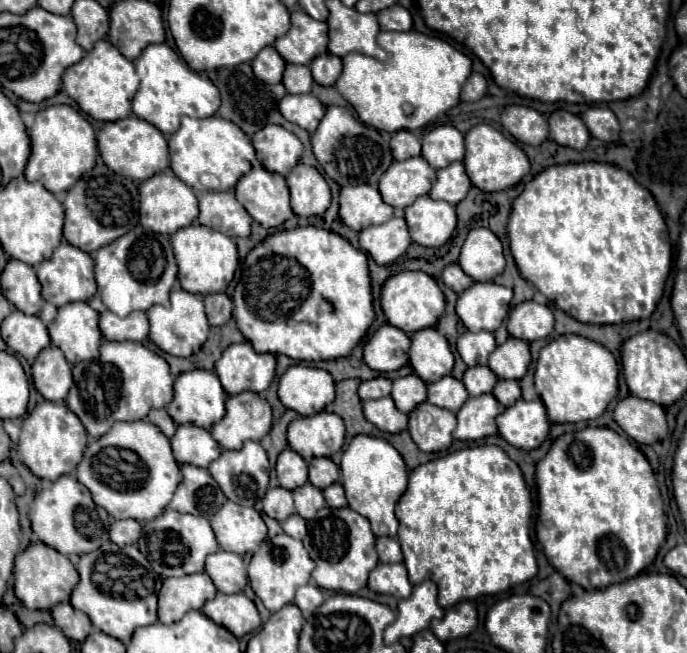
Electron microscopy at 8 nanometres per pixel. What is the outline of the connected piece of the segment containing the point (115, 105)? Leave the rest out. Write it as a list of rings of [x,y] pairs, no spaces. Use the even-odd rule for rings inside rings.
[[[107,39],[95,43],[93,51],[89,51],[79,63],[71,65],[63,73],[63,89],[65,93],[77,101],[83,113],[97,121],[119,121],[131,115],[131,99],[139,87],[139,77],[129,59],[125,59]]]

